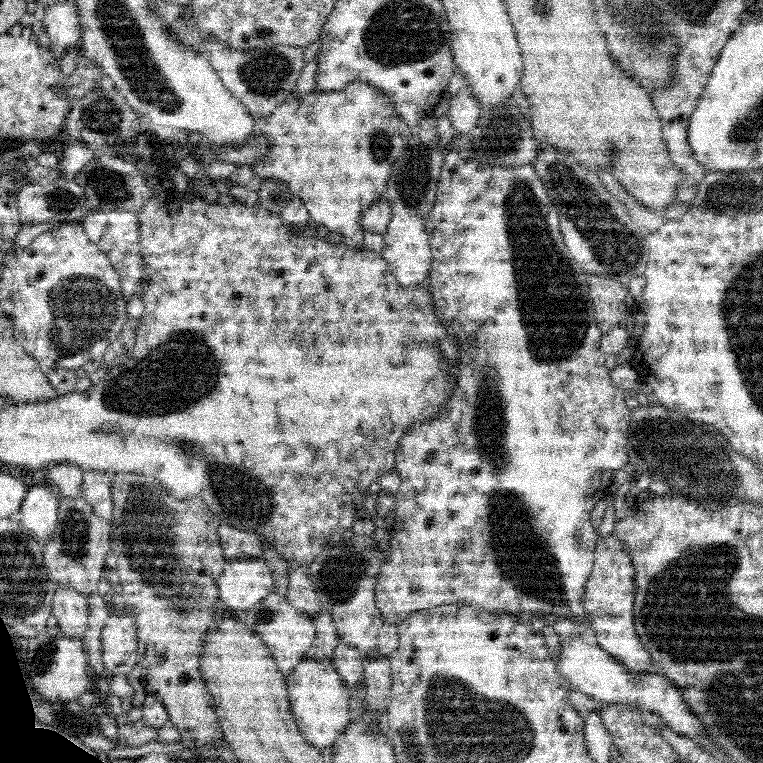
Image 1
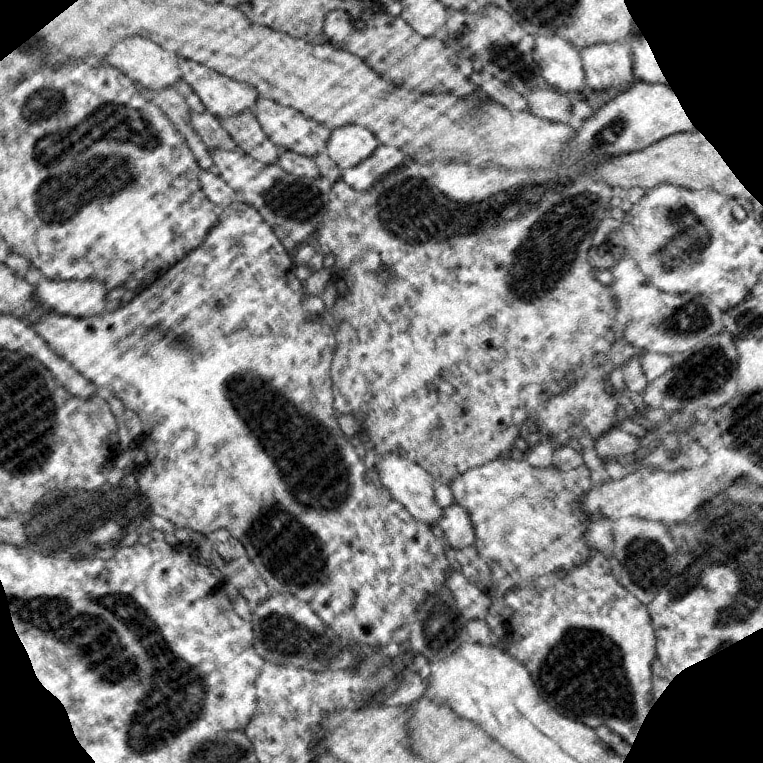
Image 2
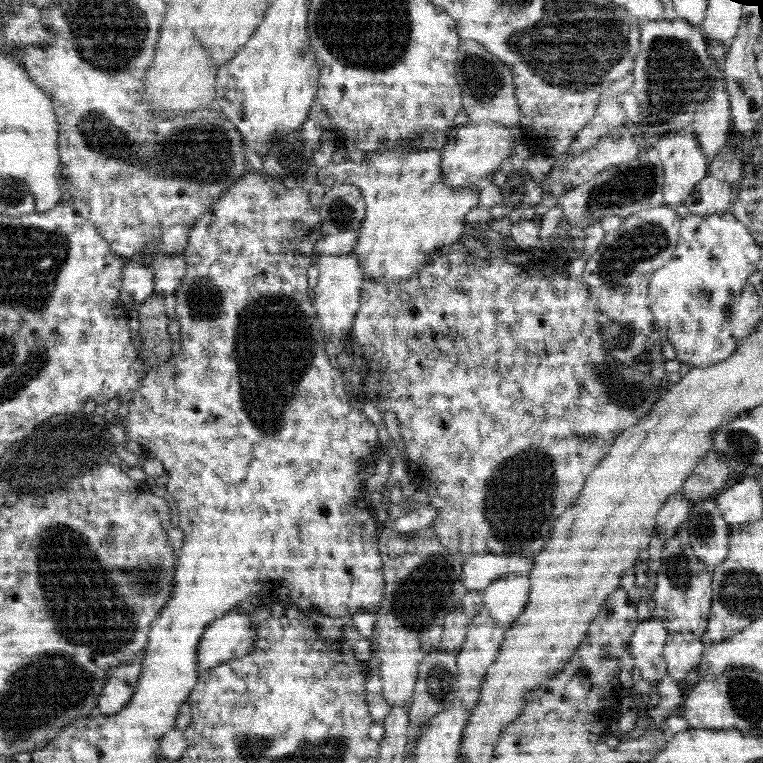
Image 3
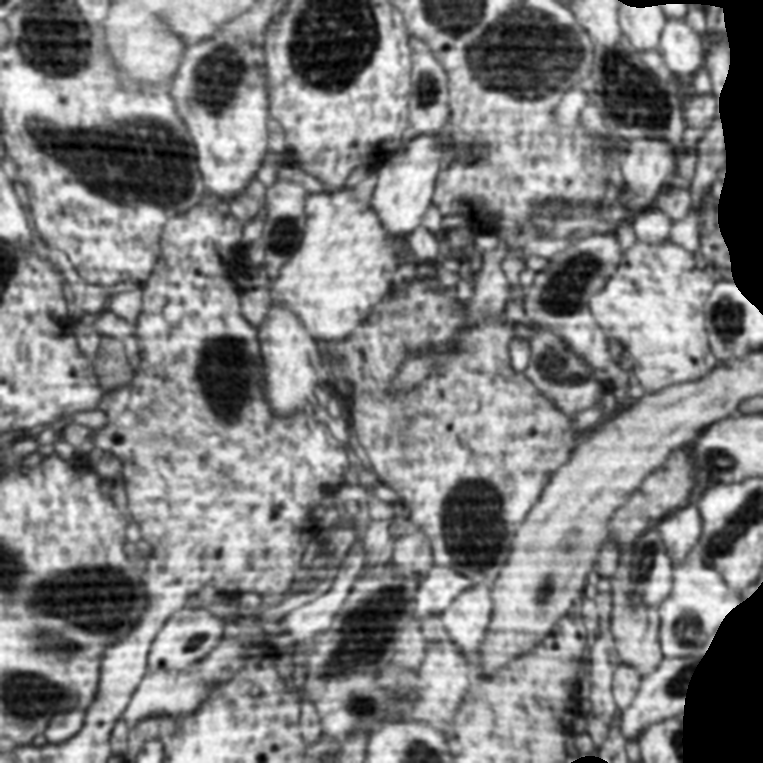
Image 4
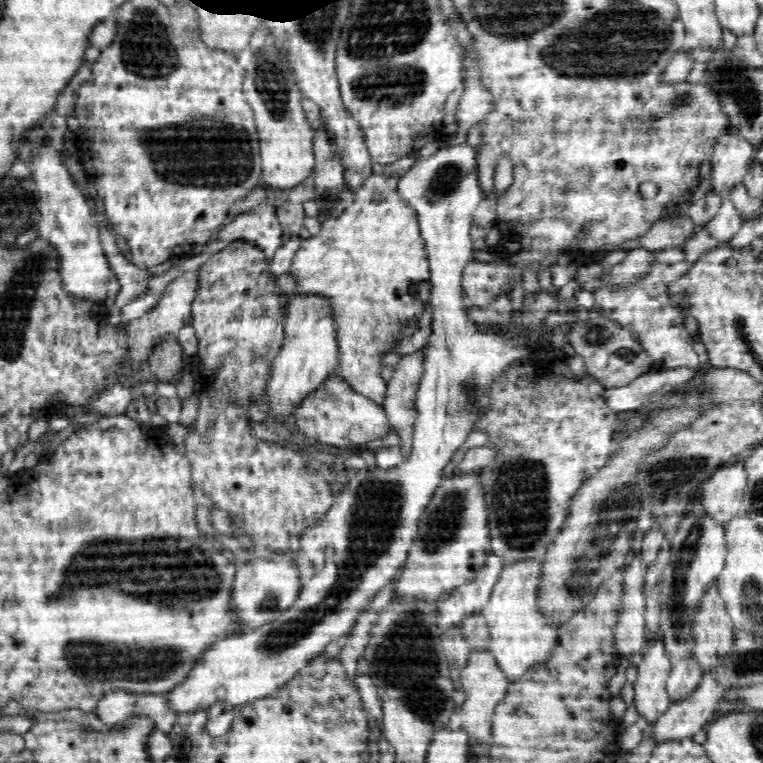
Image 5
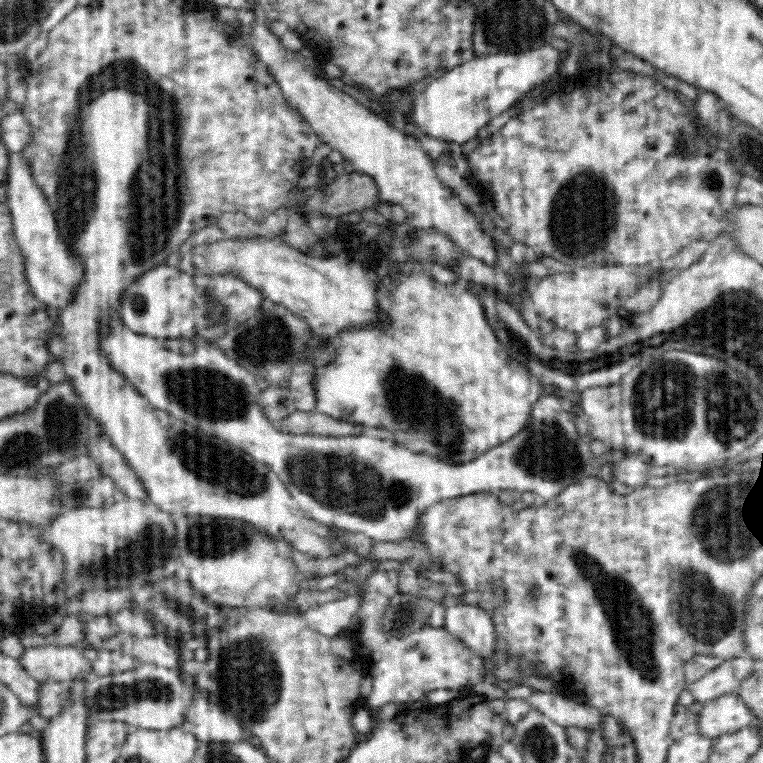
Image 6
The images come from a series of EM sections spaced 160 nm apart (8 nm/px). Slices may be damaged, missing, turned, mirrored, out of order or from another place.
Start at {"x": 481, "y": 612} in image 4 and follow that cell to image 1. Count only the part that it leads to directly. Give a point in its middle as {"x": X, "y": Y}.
{"x": 243, "y": 583}

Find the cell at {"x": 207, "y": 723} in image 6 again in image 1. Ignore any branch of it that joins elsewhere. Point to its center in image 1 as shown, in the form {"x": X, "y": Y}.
{"x": 1, "y": 496}

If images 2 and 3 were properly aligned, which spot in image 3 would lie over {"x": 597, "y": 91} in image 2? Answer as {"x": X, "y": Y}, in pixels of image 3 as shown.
{"x": 729, "y": 482}

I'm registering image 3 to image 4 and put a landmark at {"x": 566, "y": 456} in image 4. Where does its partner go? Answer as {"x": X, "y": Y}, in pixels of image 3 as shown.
{"x": 617, "y": 436}

